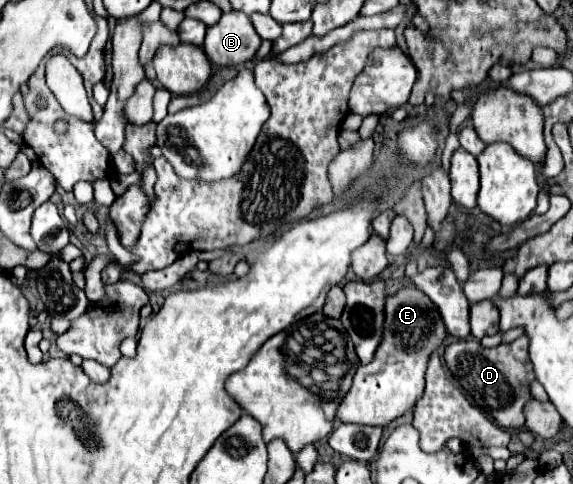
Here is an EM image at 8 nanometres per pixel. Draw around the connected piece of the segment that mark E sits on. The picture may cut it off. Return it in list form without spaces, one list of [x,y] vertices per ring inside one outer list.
[[[404,287],[386,301],[384,339],[376,357],[368,365],[360,365],[350,391],[344,395],[336,419],[340,423],[358,425],[388,425],[396,417],[414,407],[424,391],[424,371],[432,351],[440,347],[446,337],[446,327],[434,303],[416,287]]]

